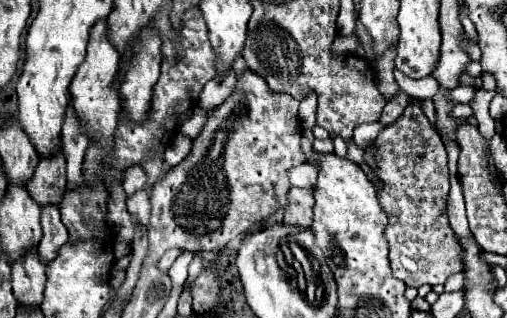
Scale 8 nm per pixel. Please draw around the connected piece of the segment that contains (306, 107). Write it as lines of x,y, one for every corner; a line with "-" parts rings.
314,93
306,95
306,99
300,103
300,121
304,127
314,129
316,127
316,97

